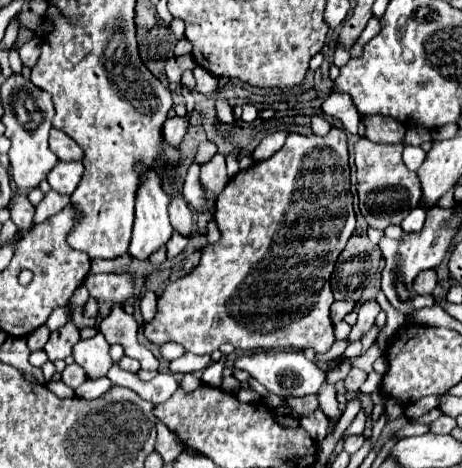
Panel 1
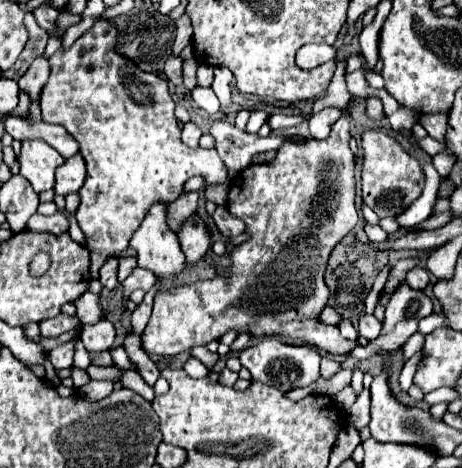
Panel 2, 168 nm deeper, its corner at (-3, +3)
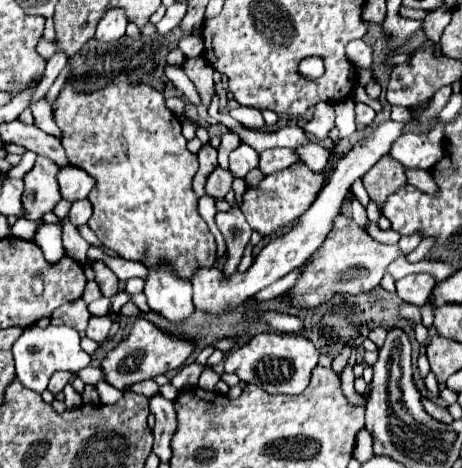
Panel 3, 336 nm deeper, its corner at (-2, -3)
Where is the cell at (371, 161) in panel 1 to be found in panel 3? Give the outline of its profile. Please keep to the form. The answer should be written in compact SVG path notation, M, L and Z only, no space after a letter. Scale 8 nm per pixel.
M383 156L365 176L363 186L369 194L369 198L383 208L383 202L399 190L399 186L407 186L407 174L405 166L391 156Z

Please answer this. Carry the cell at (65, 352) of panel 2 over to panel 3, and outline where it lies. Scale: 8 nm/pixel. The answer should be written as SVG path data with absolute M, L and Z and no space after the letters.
M59 370L59 372L55 372L53 376L51 376L51 380L49 380L49 390L53 392L53 394L59 394L63 388L65 388L65 384L71 380L71 372L69 370Z

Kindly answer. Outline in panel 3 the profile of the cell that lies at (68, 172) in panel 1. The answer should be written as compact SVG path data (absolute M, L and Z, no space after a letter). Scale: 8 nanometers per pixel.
M65 166L65 168L61 168L59 174L57 174L57 182L59 182L61 196L65 200L69 200L69 202L87 198L87 194L95 186L95 180L85 170L81 170L77 166Z

